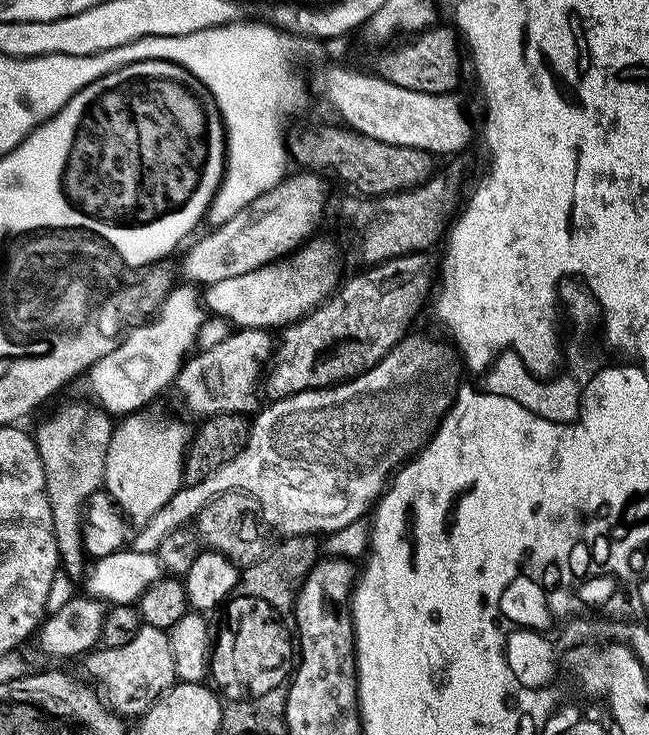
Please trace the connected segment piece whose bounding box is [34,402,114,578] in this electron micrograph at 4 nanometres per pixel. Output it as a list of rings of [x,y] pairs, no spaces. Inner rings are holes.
[[[87,403],[64,404],[54,409],[34,431],[36,449],[44,463],[46,494],[50,514],[54,518],[54,538],[58,542],[60,563],[72,578],[83,577],[86,572],[86,553],[83,543],[80,543],[84,503],[90,494],[101,491],[106,470],[106,446],[110,446],[114,427],[113,417],[109,413],[95,403]]]

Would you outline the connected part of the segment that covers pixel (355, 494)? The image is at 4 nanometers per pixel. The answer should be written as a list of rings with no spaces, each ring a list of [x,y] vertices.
[[[409,334],[375,366],[353,380],[268,402],[251,417],[248,441],[243,450],[202,482],[180,487],[150,522],[135,529],[136,537],[133,540],[131,537],[130,548],[157,553],[168,534],[195,521],[208,501],[221,492],[242,492],[251,496],[259,511],[261,508],[265,518],[280,531],[281,537],[329,534],[361,519],[379,500],[393,472],[427,444],[455,400],[460,385],[460,364],[453,347],[445,344],[420,334]]]

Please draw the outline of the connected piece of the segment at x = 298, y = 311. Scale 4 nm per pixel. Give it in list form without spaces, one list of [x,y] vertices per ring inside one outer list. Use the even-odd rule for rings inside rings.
[[[326,241],[305,243],[296,253],[270,264],[264,264],[250,274],[238,278],[222,278],[207,285],[202,292],[202,304],[211,315],[218,316],[229,325],[241,328],[280,330],[302,319],[311,308],[316,308],[338,287],[336,260]]]

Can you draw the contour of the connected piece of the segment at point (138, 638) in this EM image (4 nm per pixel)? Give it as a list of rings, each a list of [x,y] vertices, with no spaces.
[[[141,623],[130,642],[121,648],[93,650],[83,657],[82,663],[88,671],[87,679],[98,689],[104,703],[121,718],[139,717],[152,701],[177,683],[167,631],[146,623]]]

